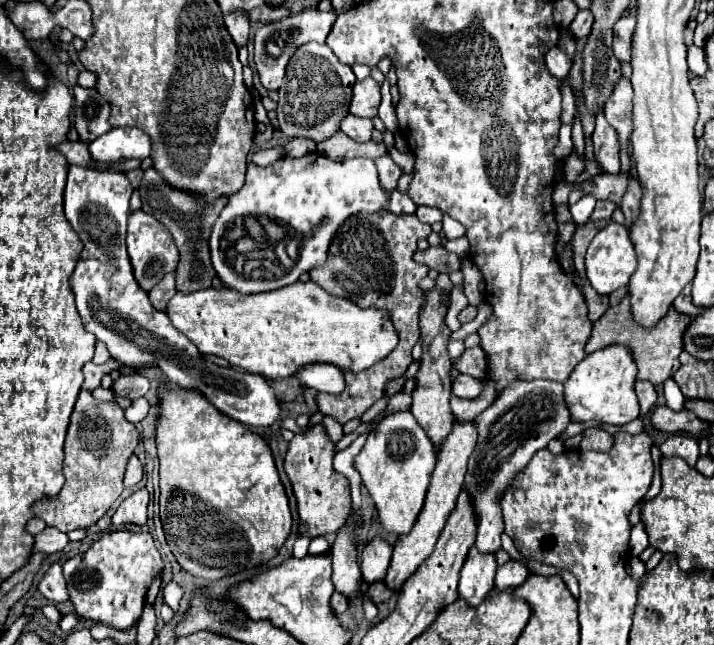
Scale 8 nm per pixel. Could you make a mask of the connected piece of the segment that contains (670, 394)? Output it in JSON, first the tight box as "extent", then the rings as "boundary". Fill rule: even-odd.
{"extent":[664,379,684,411],"boundary":[[[668,379],[664,383],[664,397],[666,397],[666,405],[674,411],[682,411],[684,409],[684,397],[676,385],[674,379]]]}

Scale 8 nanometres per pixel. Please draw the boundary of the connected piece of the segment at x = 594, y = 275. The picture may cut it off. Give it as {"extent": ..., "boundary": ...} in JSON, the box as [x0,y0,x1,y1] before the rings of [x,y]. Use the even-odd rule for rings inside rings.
{"extent":[586,221,638,295],"boundary":[[[614,221],[608,227],[604,227],[602,231],[598,231],[598,235],[592,239],[588,253],[586,253],[586,277],[588,277],[588,283],[600,295],[610,295],[618,287],[626,287],[636,265],[638,265],[636,251],[628,237],[628,229]]]}

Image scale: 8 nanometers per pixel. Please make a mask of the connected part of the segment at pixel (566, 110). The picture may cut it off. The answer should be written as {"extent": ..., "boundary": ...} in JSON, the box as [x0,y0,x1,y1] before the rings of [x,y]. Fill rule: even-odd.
{"extent":[560,83,576,125],"boundary":[[[564,83],[564,87],[562,87],[562,117],[560,117],[560,121],[562,121],[562,123],[572,125],[574,115],[576,115],[576,101],[574,101],[574,93],[572,93],[570,85],[568,85],[568,83]]]}

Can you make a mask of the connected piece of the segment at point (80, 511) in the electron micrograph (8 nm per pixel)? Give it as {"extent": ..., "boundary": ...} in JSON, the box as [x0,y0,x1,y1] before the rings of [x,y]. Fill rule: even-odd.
{"extent":[34,389,132,533],"boundary":[[[82,389],[74,405],[64,442],[64,487],[58,497],[34,505],[36,517],[40,517],[48,527],[56,527],[64,533],[74,529],[90,529],[124,491],[122,479],[130,455],[132,423],[124,419],[120,405],[112,401],[96,401],[92,393]]]}

